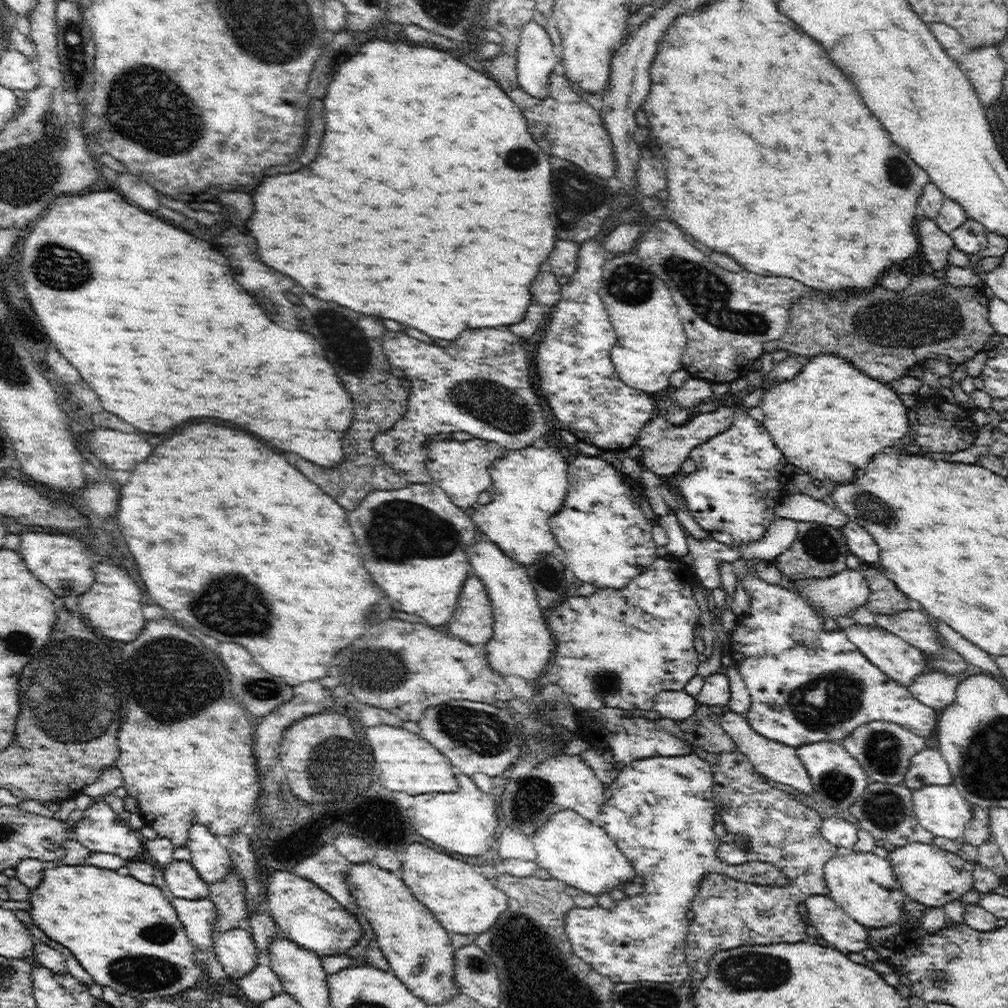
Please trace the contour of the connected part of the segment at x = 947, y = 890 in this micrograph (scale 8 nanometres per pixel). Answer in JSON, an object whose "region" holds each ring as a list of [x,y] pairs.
{"region":[[[915,842],[896,847],[887,858],[907,900],[920,902],[927,907],[942,908],[944,904],[961,899],[965,892],[972,890],[975,863],[966,861],[959,852],[943,850],[933,842],[930,844]]]}

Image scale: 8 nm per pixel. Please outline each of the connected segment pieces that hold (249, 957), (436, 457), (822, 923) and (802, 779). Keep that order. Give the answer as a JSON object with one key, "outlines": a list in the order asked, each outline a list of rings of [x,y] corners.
{"outlines":[[[[240,927],[221,932],[213,941],[213,947],[223,971],[232,980],[242,978],[256,968],[259,952],[250,929]]],[[[474,437],[466,442],[458,442],[455,439],[432,441],[427,446],[427,467],[429,468],[432,482],[437,484],[456,506],[466,510],[469,506],[478,502],[478,496],[480,496],[481,492],[491,489],[493,480],[489,473],[489,467],[496,459],[504,458],[508,453],[509,450],[498,443]]],[[[812,895],[805,900],[807,908],[808,924],[816,927],[816,930],[820,932],[820,936],[824,940],[828,940],[832,946],[836,946],[840,952],[862,952],[869,948],[869,934],[867,927],[856,922],[856,920],[850,918],[844,909],[829,895]]],[[[734,711],[724,712],[720,717],[721,725],[725,731],[734,739],[736,746],[740,749],[742,754],[748,757],[748,761],[754,765],[754,769],[758,771],[765,778],[788,784],[796,790],[801,790],[803,794],[814,794],[813,784],[804,766],[804,763],[797,755],[797,747],[782,744],[781,741],[773,741],[760,735],[756,730],[752,729],[752,725],[748,723],[746,715],[741,715]]]]}

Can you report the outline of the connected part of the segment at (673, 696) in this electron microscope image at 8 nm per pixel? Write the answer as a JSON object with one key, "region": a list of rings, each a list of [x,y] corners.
{"region":[[[666,690],[660,692],[655,698],[655,710],[662,718],[684,720],[694,714],[697,697],[682,690]]]}

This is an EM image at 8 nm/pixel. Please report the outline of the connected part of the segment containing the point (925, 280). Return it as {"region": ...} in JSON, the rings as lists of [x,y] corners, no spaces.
{"region":[[[921,273],[917,276],[913,276],[910,284],[900,292],[894,292],[892,290],[886,290],[882,286],[874,288],[874,290],[866,290],[866,292],[850,292],[850,294],[844,294],[844,300],[840,298],[830,296],[830,294],[822,294],[816,290],[808,290],[808,292],[799,299],[793,300],[792,306],[789,308],[789,327],[782,336],[780,342],[784,342],[784,350],[800,354],[802,356],[811,358],[821,354],[836,354],[836,356],[842,356],[844,358],[854,358],[852,364],[854,368],[860,368],[864,374],[872,376],[872,378],[878,378],[878,380],[884,380],[884,382],[892,382],[901,379],[908,374],[908,370],[912,366],[923,365],[929,358],[936,358],[947,362],[953,367],[960,364],[964,364],[967,360],[974,358],[975,354],[978,354],[983,350],[983,346],[989,342],[992,334],[995,334],[995,330],[989,321],[989,293],[981,286],[975,287],[956,287],[950,285],[946,281],[946,277],[937,277],[935,274]]]}

